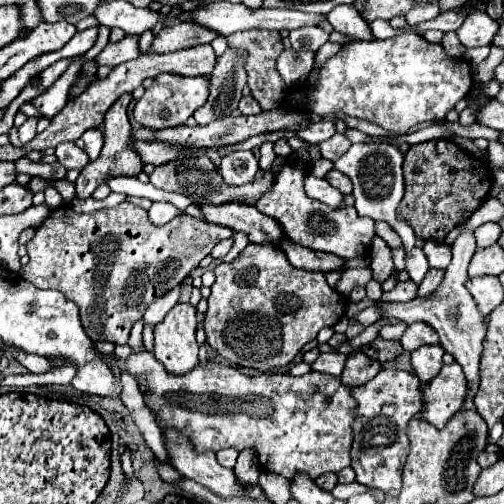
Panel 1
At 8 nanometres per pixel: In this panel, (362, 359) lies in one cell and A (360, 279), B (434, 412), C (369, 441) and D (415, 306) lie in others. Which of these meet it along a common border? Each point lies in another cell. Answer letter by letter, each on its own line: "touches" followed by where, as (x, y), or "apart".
A: apart
B: apart
C: touches (368, 380)
D: apart

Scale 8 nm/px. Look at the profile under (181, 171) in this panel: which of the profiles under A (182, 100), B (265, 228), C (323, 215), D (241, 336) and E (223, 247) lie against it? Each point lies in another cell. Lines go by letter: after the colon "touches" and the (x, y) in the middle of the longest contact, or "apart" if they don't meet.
A: apart
B: touches (227, 203)
C: touches (267, 191)
D: apart
E: apart

